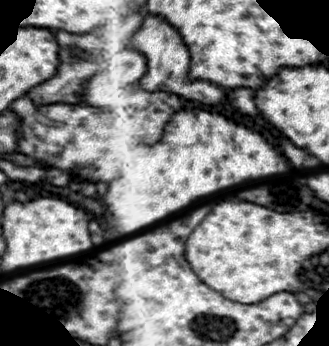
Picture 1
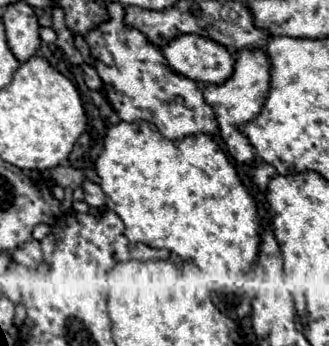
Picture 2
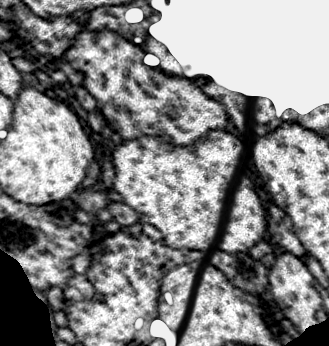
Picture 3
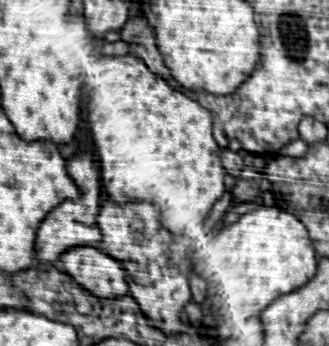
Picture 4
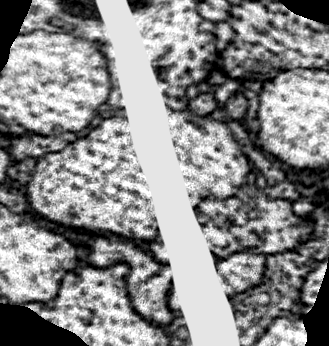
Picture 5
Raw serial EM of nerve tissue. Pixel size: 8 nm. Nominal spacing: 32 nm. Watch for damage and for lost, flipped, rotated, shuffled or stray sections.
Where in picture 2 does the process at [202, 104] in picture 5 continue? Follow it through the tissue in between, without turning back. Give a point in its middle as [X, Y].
[94, 196]

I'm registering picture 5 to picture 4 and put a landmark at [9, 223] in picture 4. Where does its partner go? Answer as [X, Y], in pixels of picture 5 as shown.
[121, 338]

